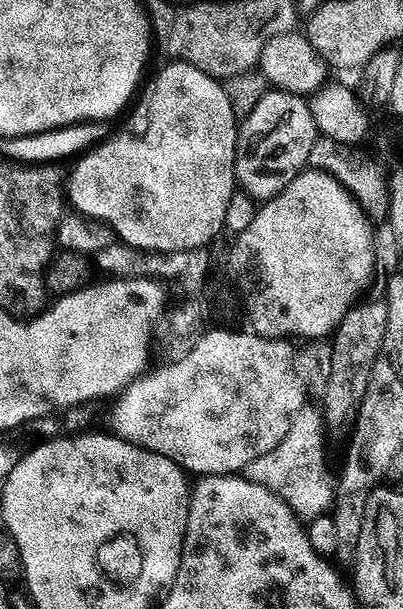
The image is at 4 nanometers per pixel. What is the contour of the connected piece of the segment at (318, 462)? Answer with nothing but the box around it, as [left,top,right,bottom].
[247,404,334,520]

